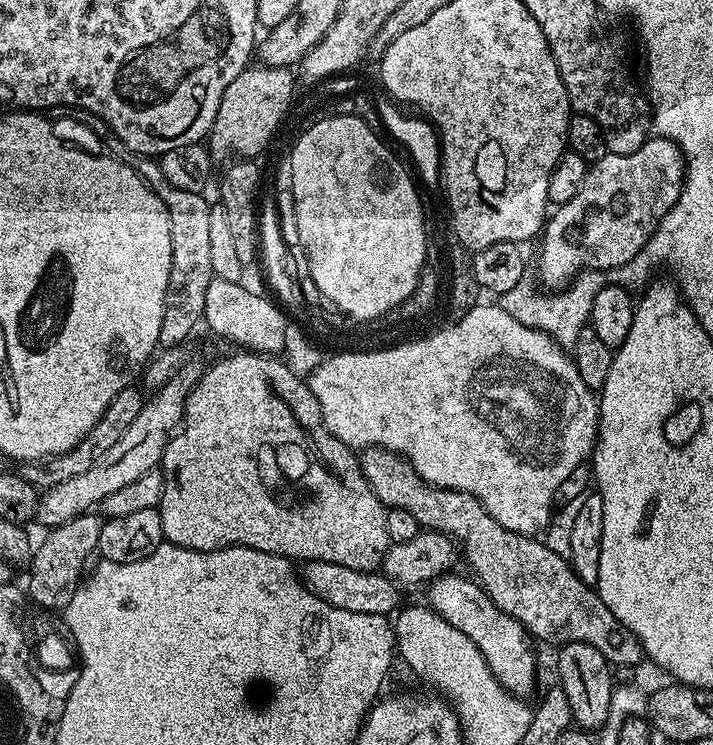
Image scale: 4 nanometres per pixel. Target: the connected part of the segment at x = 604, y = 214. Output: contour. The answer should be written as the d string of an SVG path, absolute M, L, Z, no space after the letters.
M656 134L653 138L645 139L644 145L638 150L634 150L634 154L614 154L605 151L604 156L600 160L591 161L586 178L582 178L582 186L578 186L578 194L574 194L574 198L570 198L570 202L559 205L547 217L546 223L542 229L542 239L540 244L540 280L544 286L564 286L576 279L581 272L589 270L607 270L609 268L621 268L626 262L630 262L642 251L646 246L646 242L656 233L656 228L662 222L662 218L666 218L668 211L674 206L674 202L678 202L680 190L684 185L684 155L680 153L680 148L673 140L669 140L667 135Z

